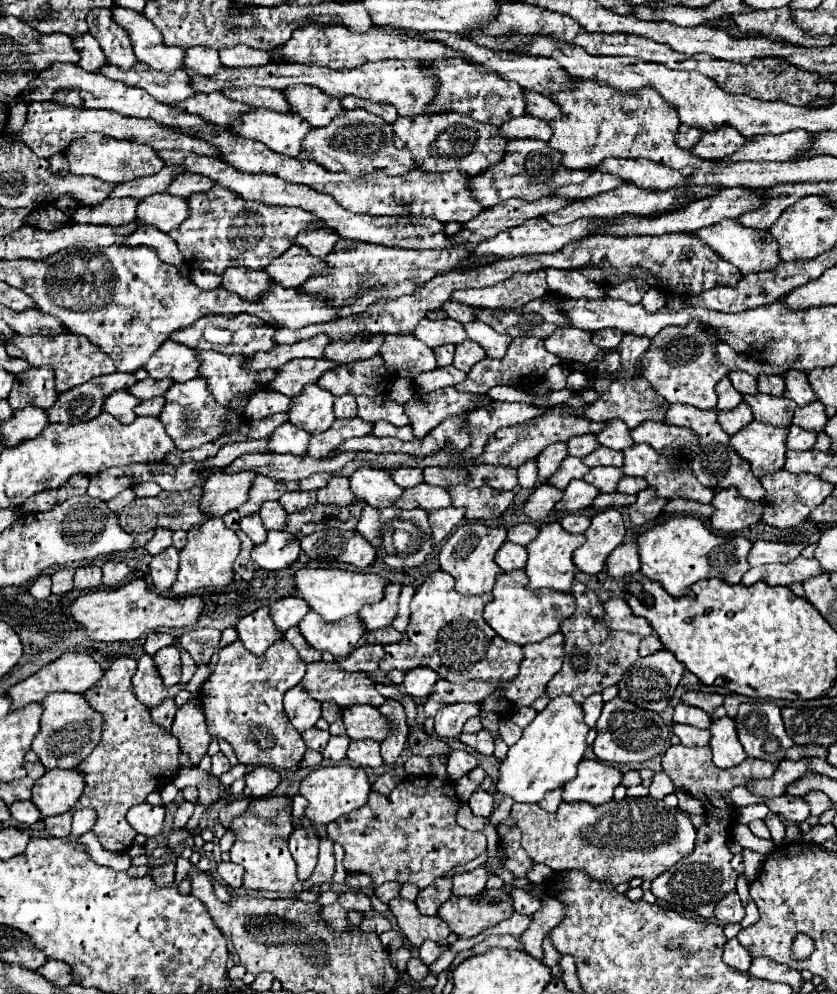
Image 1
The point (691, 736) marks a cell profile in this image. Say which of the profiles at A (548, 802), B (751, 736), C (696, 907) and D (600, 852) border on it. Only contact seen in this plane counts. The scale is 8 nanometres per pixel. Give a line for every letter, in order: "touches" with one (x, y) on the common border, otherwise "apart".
A: apart
B: apart
C: touches (693, 746)
D: apart

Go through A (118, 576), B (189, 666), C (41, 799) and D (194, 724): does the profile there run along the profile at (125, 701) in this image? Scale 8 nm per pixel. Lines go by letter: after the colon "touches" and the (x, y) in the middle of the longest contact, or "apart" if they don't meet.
A: apart
B: apart
C: touches (77, 799)
D: touches (178, 747)

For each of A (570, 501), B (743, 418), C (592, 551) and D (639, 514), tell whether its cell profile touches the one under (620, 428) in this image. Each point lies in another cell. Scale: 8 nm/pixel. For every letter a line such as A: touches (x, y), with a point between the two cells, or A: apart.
A: apart
B: apart
C: apart
D: apart

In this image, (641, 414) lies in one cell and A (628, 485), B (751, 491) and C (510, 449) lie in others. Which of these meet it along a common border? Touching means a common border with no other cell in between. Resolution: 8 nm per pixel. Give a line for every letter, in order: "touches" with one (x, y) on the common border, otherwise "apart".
A: apart
B: touches (666, 412)
C: touches (593, 420)

